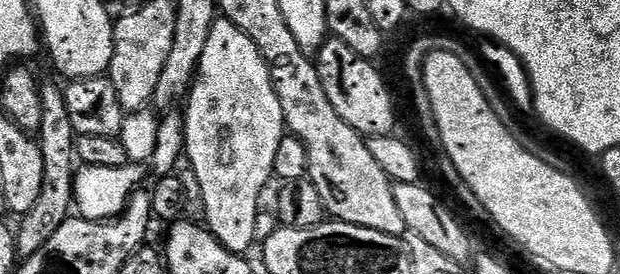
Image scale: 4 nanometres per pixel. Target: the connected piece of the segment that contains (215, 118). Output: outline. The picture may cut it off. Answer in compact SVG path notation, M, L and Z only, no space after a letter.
M218 17L210 29L208 43L202 52L185 105L184 153L188 165L195 170L199 179L206 210L205 224L226 250L232 250L240 256L246 255L246 250L255 242L259 200L263 188L274 177L274 157L286 131L286 122L267 62L261 56L256 42L225 17Z

